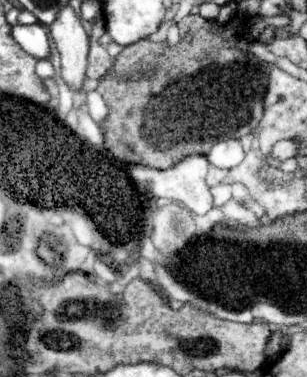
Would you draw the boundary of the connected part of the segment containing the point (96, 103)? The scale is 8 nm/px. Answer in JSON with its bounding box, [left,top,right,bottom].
[88,91,108,121]

